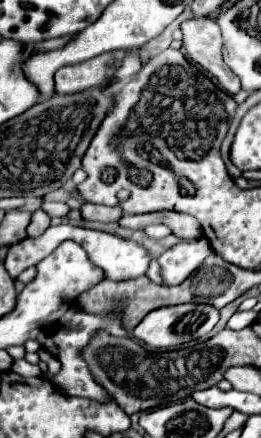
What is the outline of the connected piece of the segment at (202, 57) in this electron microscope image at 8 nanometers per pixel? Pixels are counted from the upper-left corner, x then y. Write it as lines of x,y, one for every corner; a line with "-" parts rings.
191,18
181,24
183,48
191,62
211,72
225,92
239,92
241,84
221,60
221,32
211,18

